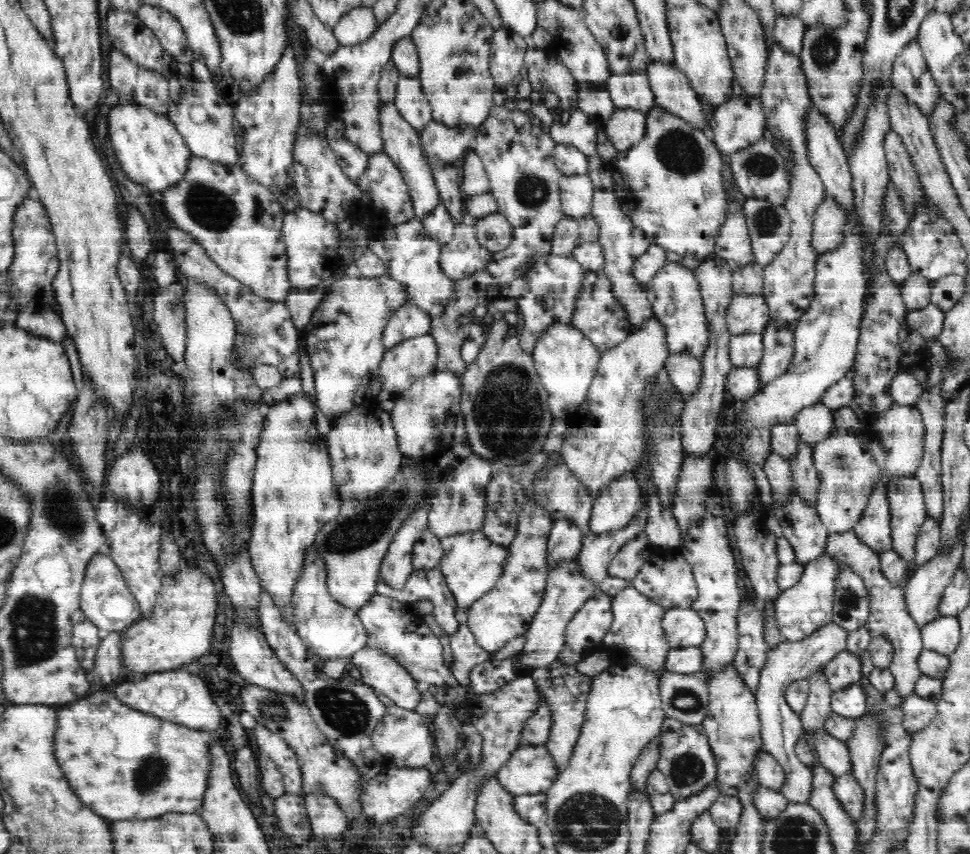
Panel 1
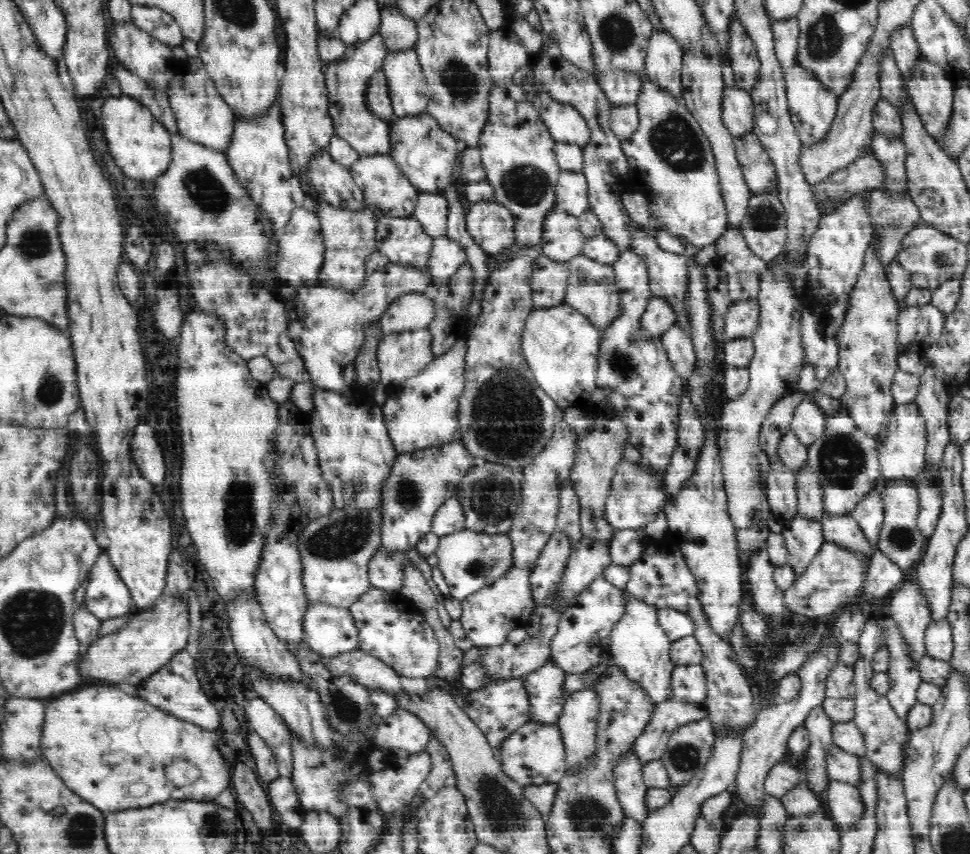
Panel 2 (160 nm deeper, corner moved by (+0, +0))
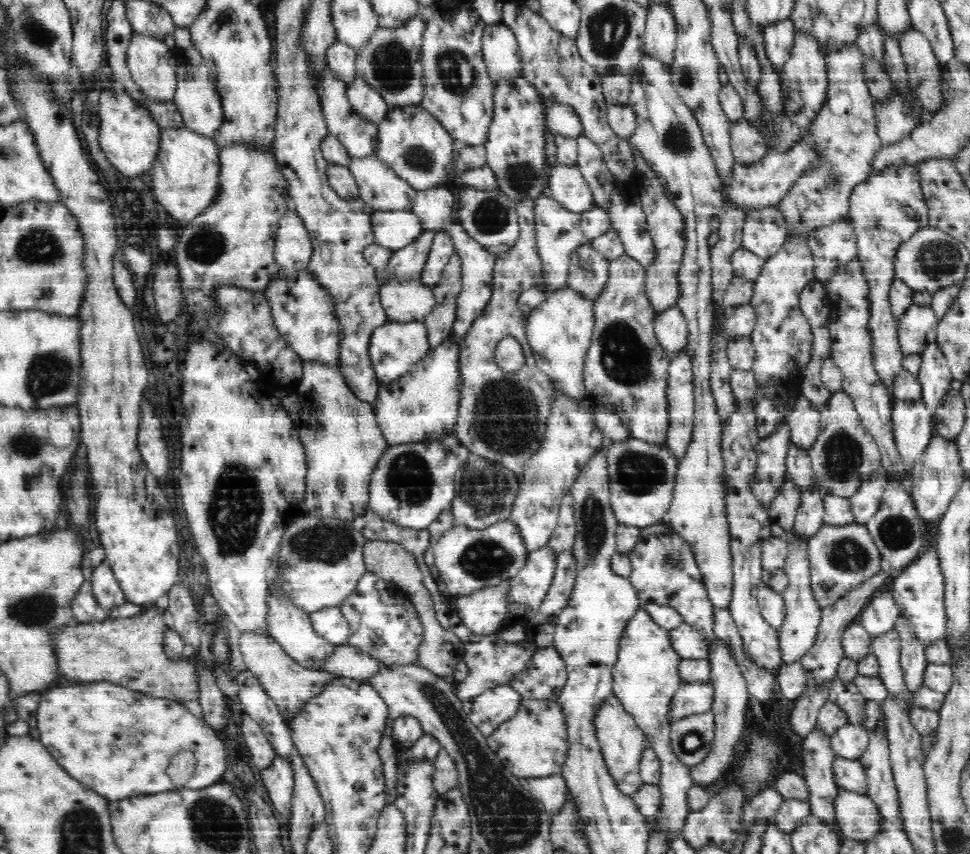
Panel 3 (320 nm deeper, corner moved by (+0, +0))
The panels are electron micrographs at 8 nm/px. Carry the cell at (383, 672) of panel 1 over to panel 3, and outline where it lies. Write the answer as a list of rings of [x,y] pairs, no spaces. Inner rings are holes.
[[[350,645],[336,647],[336,650],[324,660],[322,669],[340,677],[351,678],[358,682],[367,682],[379,671],[382,663],[368,653]]]

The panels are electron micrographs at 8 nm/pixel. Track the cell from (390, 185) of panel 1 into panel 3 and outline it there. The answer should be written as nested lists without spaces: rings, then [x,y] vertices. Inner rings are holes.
[[[374,155],[351,158],[347,164],[359,188],[360,199],[376,212],[412,211],[417,192],[407,180]]]

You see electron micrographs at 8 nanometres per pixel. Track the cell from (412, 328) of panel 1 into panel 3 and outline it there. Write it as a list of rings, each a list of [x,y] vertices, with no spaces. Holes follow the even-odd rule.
[[[390,280],[390,282],[379,286],[379,295],[381,305],[384,307],[387,314],[387,320],[396,323],[407,323],[412,321],[423,322],[425,316],[430,314],[432,308],[435,307],[435,296],[433,295],[433,290],[419,280],[404,280],[403,283],[398,280]]]

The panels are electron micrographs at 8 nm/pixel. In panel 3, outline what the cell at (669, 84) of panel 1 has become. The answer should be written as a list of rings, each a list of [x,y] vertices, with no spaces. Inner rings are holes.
[[[652,2],[647,8],[645,52],[669,66],[677,45],[677,26],[674,13],[665,4]]]

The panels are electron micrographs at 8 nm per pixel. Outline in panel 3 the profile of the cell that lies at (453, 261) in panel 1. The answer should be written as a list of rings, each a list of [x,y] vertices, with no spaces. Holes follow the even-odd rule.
[[[445,230],[438,231],[420,282],[429,287],[438,284],[443,276],[444,268],[447,267],[451,256],[454,254],[455,247],[452,238]]]

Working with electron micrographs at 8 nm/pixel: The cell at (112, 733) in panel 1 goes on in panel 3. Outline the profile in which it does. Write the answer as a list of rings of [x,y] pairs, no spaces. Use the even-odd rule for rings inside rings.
[[[108,682],[84,683],[66,688],[55,686],[40,696],[34,724],[40,732],[41,744],[73,779],[96,791],[96,794],[108,799],[108,802],[176,790],[178,786],[172,782],[166,768],[170,760],[182,750],[192,752],[196,758],[196,769],[188,780],[190,789],[200,791],[210,787],[218,783],[226,772],[224,744],[207,727],[203,718],[191,714],[183,703],[147,696]]]

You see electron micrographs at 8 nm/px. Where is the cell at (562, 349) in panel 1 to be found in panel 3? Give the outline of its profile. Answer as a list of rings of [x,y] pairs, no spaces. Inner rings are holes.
[[[566,285],[552,291],[545,301],[531,310],[526,320],[528,348],[536,359],[536,366],[550,379],[554,390],[572,399],[588,396],[583,383],[583,366],[592,344],[593,303]]]

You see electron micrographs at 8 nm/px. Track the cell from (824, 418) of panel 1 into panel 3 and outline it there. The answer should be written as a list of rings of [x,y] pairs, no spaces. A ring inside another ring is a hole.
[[[806,397],[796,398],[786,421],[790,427],[791,444],[809,449],[821,433],[820,411]]]

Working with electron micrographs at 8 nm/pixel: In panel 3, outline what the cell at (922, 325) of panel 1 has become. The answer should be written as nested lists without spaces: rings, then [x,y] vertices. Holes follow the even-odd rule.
[[[912,304],[902,318],[898,320],[897,334],[899,344],[904,355],[921,354],[926,350],[928,344],[934,343],[937,340],[937,326],[939,318],[935,315],[931,306],[918,306]]]

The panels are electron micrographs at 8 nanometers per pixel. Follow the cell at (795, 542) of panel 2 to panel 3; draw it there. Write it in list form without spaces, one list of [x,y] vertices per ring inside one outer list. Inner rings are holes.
[[[791,530],[786,531],[786,535],[788,556],[784,569],[789,578],[789,583],[786,590],[782,592],[786,607],[786,618],[778,629],[779,649],[781,650],[781,661],[784,665],[800,660],[814,646],[823,609],[814,599],[811,587],[810,561],[807,553],[809,537],[795,536]]]

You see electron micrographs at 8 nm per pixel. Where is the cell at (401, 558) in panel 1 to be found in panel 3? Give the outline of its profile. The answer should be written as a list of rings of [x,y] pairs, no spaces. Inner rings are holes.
[[[455,434],[424,443],[388,445],[371,474],[369,507],[384,522],[414,531],[427,529],[441,512],[451,508],[455,474],[466,464],[469,454]]]

